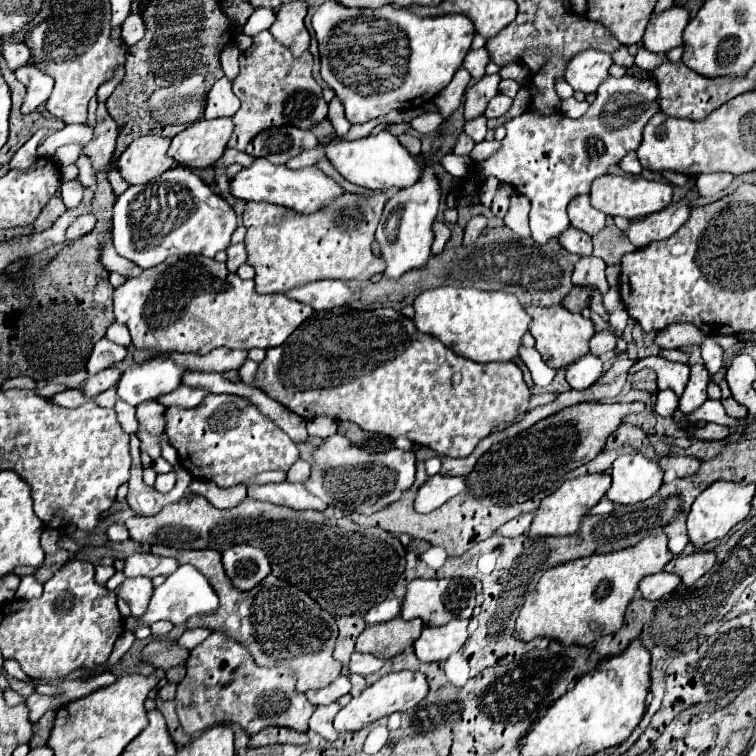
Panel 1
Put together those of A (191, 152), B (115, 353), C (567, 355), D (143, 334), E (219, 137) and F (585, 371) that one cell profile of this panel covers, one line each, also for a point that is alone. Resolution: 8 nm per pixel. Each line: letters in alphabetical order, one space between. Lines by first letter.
A E
B
C
D
F

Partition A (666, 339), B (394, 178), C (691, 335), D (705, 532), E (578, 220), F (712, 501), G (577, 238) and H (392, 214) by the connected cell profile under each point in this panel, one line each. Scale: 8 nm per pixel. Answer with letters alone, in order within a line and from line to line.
A C
B
D F
E
G
H

